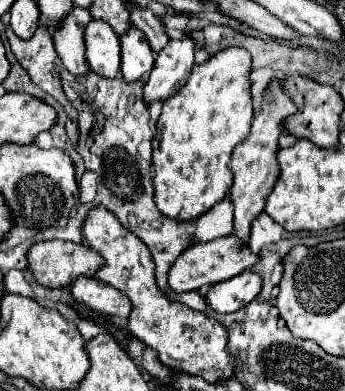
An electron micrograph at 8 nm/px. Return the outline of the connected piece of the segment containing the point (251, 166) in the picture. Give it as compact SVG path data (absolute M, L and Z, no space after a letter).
M271 83L265 89L263 109L253 119L249 137L241 145L237 145L233 155L231 155L229 167L233 171L233 185L231 185L231 191L229 191L229 201L233 203L233 213L235 213L233 235L239 237L243 245L249 243L251 223L263 213L265 199L271 193L271 189L277 181L277 175L279 175L279 165L277 165L275 153L277 153L277 139L279 139L279 131L281 131L281 121L295 111L297 111L295 103L281 91L279 83Z

